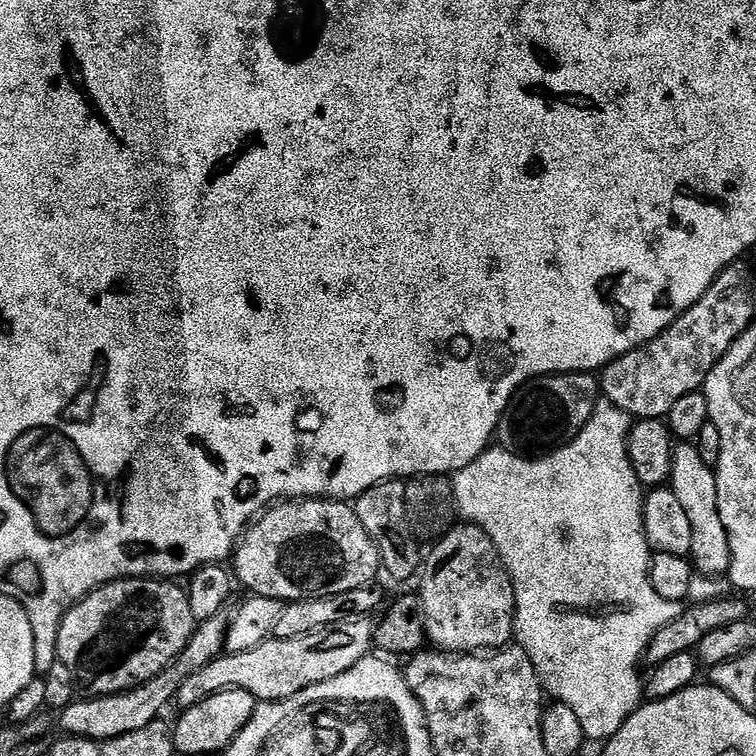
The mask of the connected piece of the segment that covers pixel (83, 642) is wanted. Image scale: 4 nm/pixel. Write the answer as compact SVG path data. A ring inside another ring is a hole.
M168 578L116 580L112 584L95 588L64 615L58 630L56 655L58 663L70 670L74 686L81 697L95 698L130 692L153 680L179 658L190 642L192 633L196 631L198 622L190 610L187 591L176 584L179 583Z

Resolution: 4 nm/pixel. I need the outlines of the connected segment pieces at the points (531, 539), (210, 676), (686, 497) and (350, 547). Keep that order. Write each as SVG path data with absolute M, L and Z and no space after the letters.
M607 402L597 403L590 422L570 443L557 452L549 452L547 456L539 458L525 458L515 456L513 452L506 452L496 446L486 450L470 466L455 473L451 477L454 498L456 499L457 513L467 523L474 524L484 531L494 542L496 553L508 571L508 577L512 579L514 594L516 595L516 631L514 640L530 658L537 676L542 678L542 687L555 703L570 706L574 710L575 717L582 726L585 737L589 741L600 740L607 742L612 739L614 733L627 722L629 716L640 707L644 696L644 684L642 676L640 680L640 660L645 659L648 645L653 638L666 626L666 622L674 622L682 611L681 605L674 602L666 602L658 590L654 590L650 569L652 567L653 551L648 547L648 539L644 533L644 498L645 489L636 476L634 466L628 457L628 437L634 427L633 421L622 410L618 410L613 404Z
M367 619L312 632L302 638L273 638L262 642L262 646L254 650L225 651L206 662L202 670L194 670L194 674L190 674L190 678L178 686L175 703L180 704L181 709L193 708L198 706L198 702L206 702L206 698L231 688L246 690L257 702L285 700L307 688L316 689L318 682L326 682L326 678L338 678L338 674L346 674L350 666L369 655L373 648L374 624L371 619Z
M680 442L672 449L672 492L682 502L690 522L694 546L690 557L693 569L704 576L721 576L730 566L730 538L726 538L726 526L722 526L722 514L718 514L718 482L713 468L702 462L702 454L695 443Z
M311 498L289 500L269 507L240 537L230 564L239 587L241 584L249 588L247 591L251 595L274 598L281 602L346 594L346 590L369 587L375 581L372 579L382 572L378 546L370 534L366 534L362 522L358 522L355 507L343 500Z

